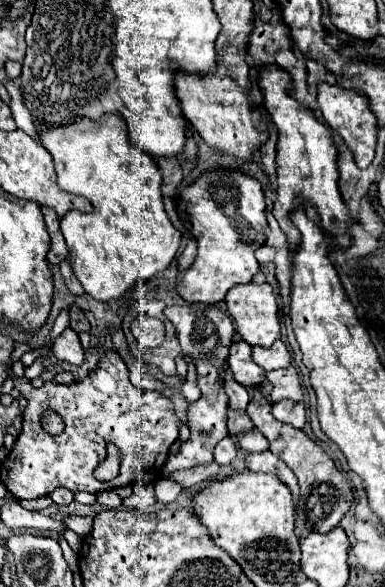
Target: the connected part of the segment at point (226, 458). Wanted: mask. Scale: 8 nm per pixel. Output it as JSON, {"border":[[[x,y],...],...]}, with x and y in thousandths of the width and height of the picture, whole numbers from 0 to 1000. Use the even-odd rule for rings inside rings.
{"border":[[[579,746],[564,760],[558,760],[558,787],[584,794],[584,790],[600,790],[616,777],[616,756],[605,753],[605,746]]]}

